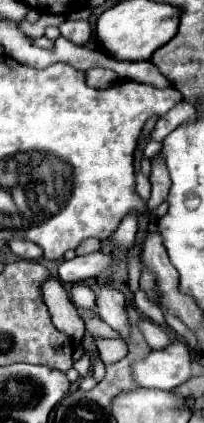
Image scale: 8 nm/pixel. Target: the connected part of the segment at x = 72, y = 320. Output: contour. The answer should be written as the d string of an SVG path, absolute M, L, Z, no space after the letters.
M49 276L49 280L43 282L41 292L43 292L43 302L47 304L47 308L51 312L55 328L59 332L67 334L75 344L79 344L85 334L85 326L83 326L81 316L77 314L75 304L71 302L71 296L65 290L65 286L57 278Z

